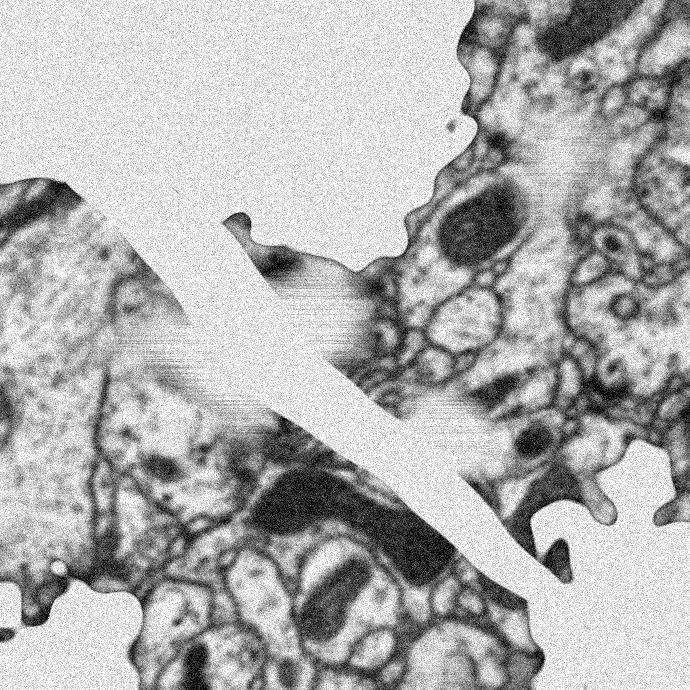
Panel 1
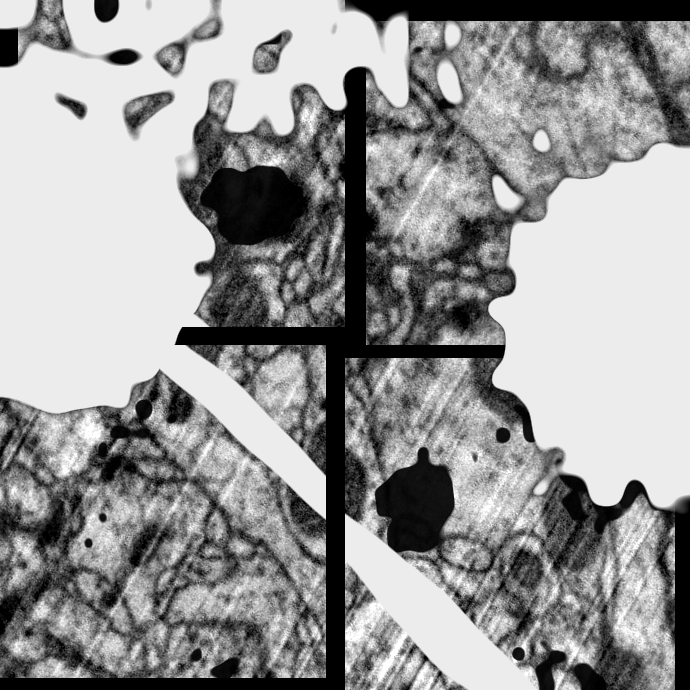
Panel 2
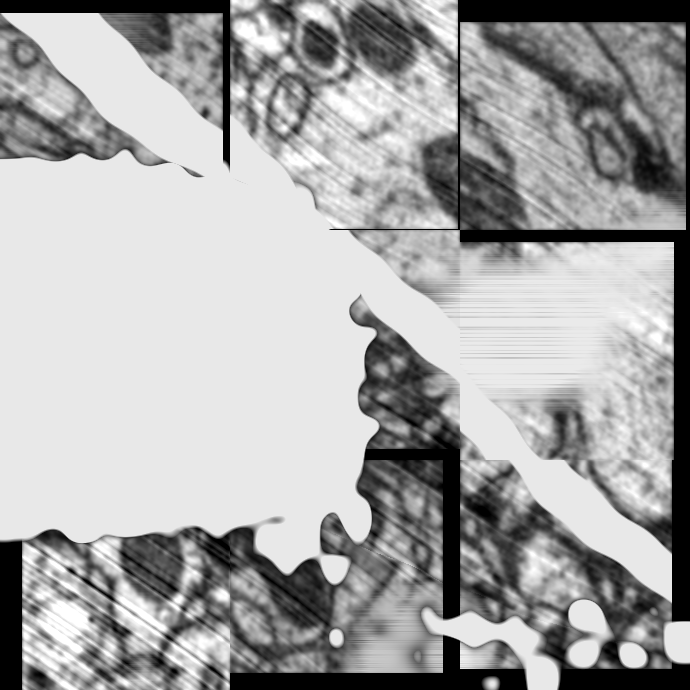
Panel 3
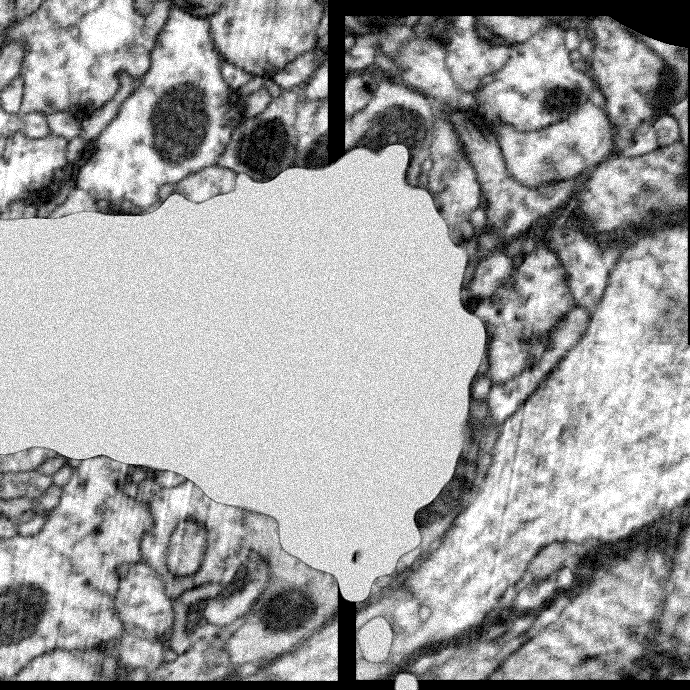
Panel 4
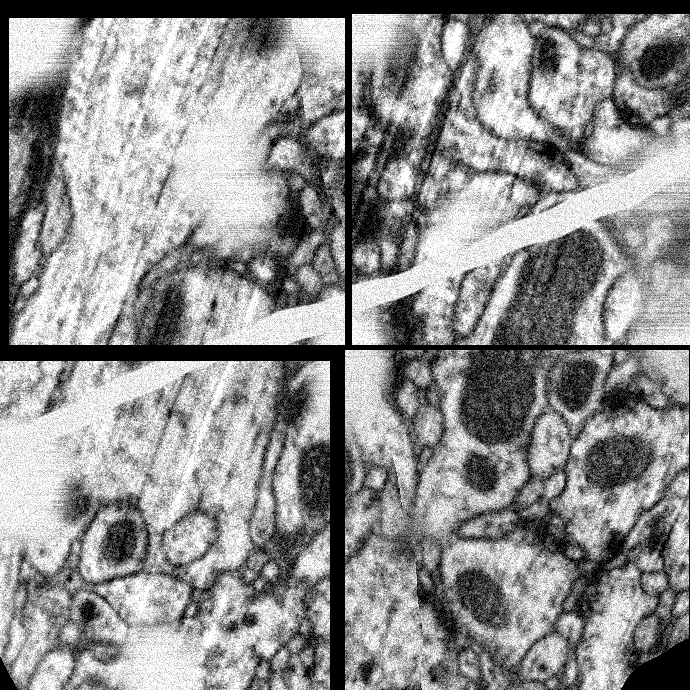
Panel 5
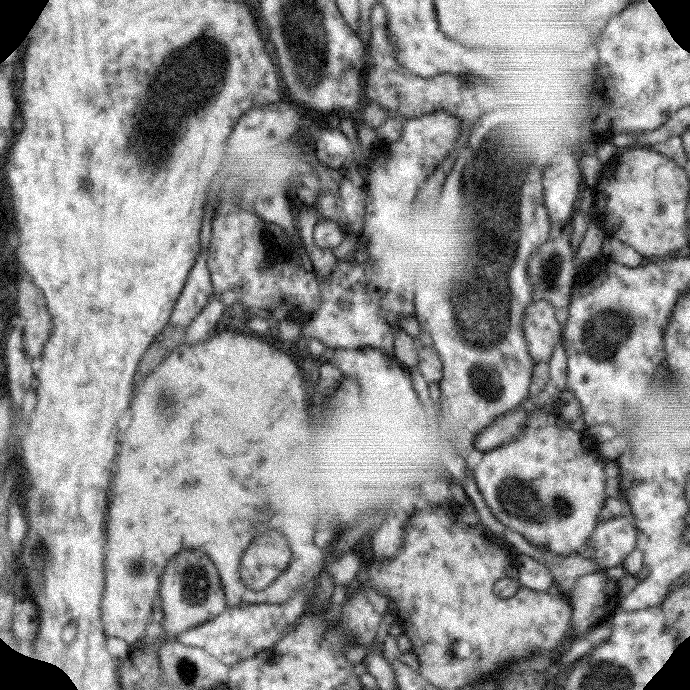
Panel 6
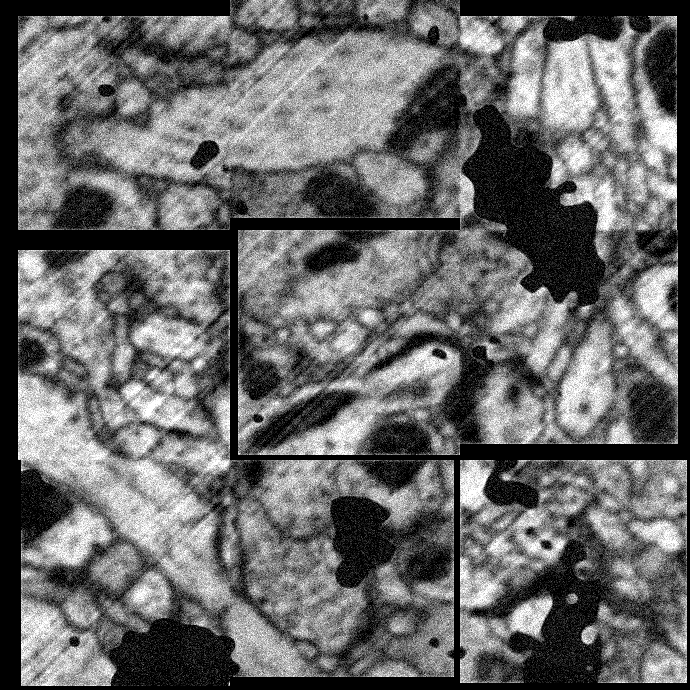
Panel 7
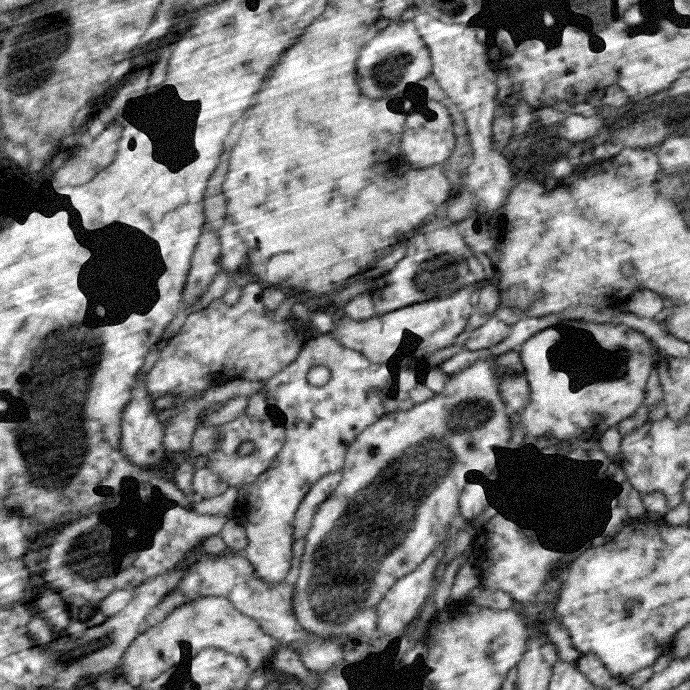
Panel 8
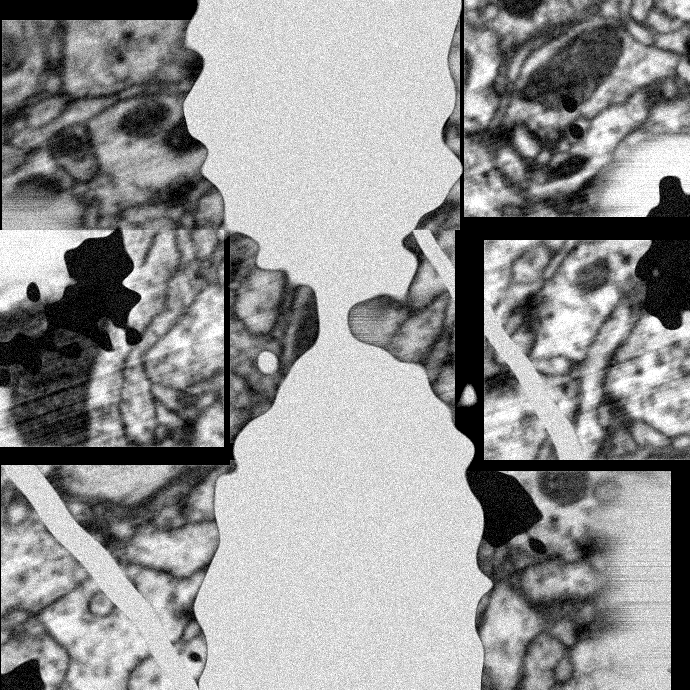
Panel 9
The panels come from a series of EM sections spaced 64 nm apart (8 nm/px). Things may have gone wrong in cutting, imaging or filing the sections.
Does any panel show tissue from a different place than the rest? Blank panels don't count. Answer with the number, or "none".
7

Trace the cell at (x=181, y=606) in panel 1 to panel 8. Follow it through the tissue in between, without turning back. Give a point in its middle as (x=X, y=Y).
(x=208, y=623)

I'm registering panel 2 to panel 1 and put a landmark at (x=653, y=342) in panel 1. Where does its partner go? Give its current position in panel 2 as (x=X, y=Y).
(x=121, y=535)

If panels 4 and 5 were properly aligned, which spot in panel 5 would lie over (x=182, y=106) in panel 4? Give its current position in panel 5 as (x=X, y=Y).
(x=636, y=452)

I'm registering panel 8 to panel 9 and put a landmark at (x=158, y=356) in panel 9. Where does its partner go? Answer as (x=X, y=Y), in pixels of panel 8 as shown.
(x=167, y=366)

